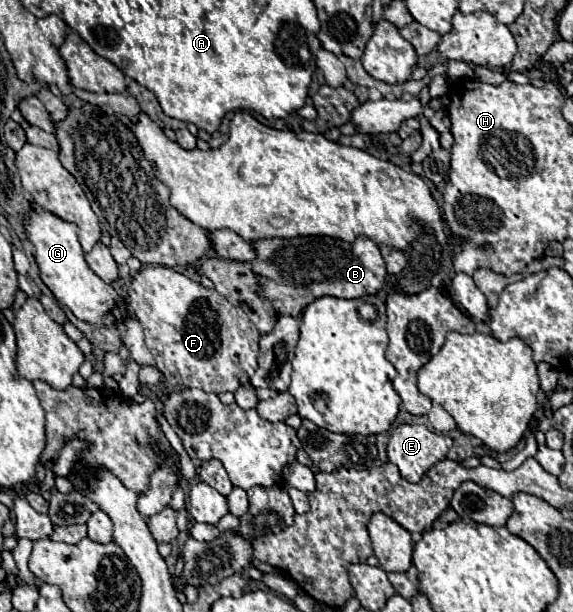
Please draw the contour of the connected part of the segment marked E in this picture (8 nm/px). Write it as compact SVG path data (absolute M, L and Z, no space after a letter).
M399 425L391 433L387 455L407 481L419 483L427 469L447 457L447 443L425 425Z

